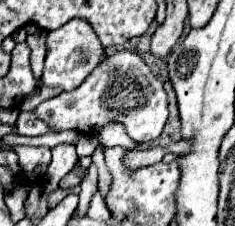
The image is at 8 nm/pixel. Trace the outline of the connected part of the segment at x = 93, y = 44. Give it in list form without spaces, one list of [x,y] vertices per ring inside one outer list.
[[[72,18],[72,22],[66,22],[64,26],[50,30],[46,36],[46,48],[48,54],[40,82],[50,88],[74,90],[106,58],[106,48],[102,46],[100,38],[96,38],[96,32],[92,30],[90,22],[84,22],[82,18]]]

